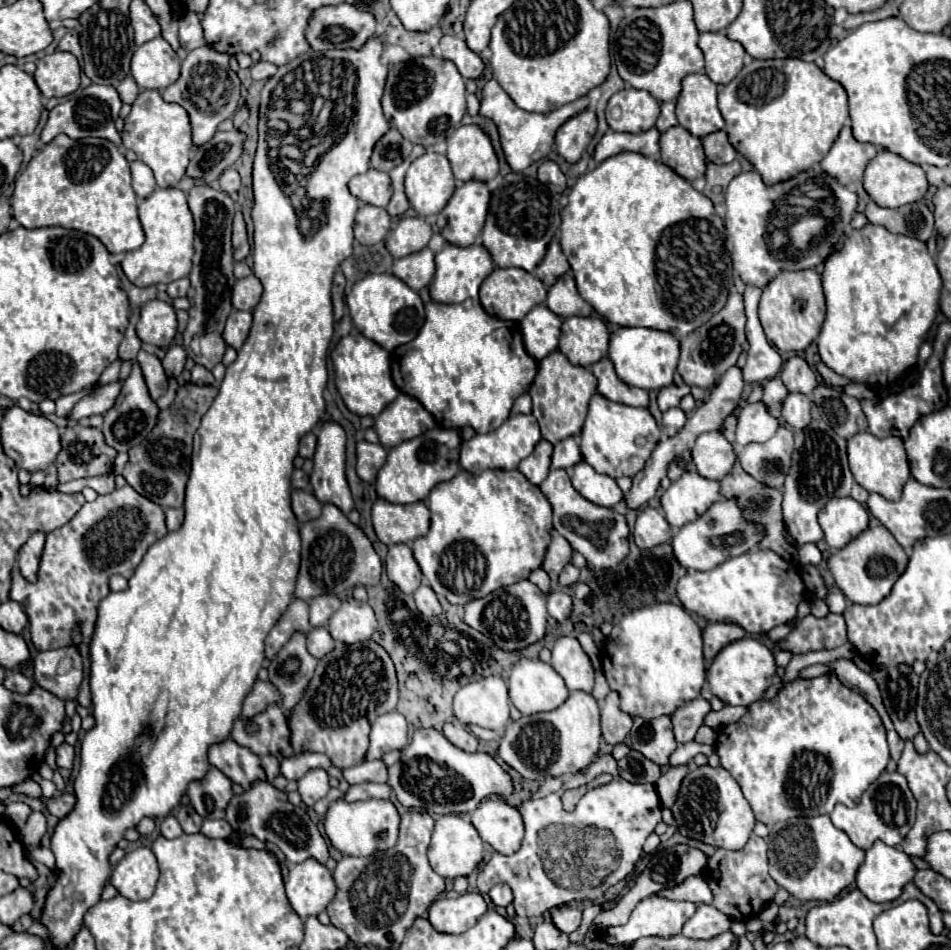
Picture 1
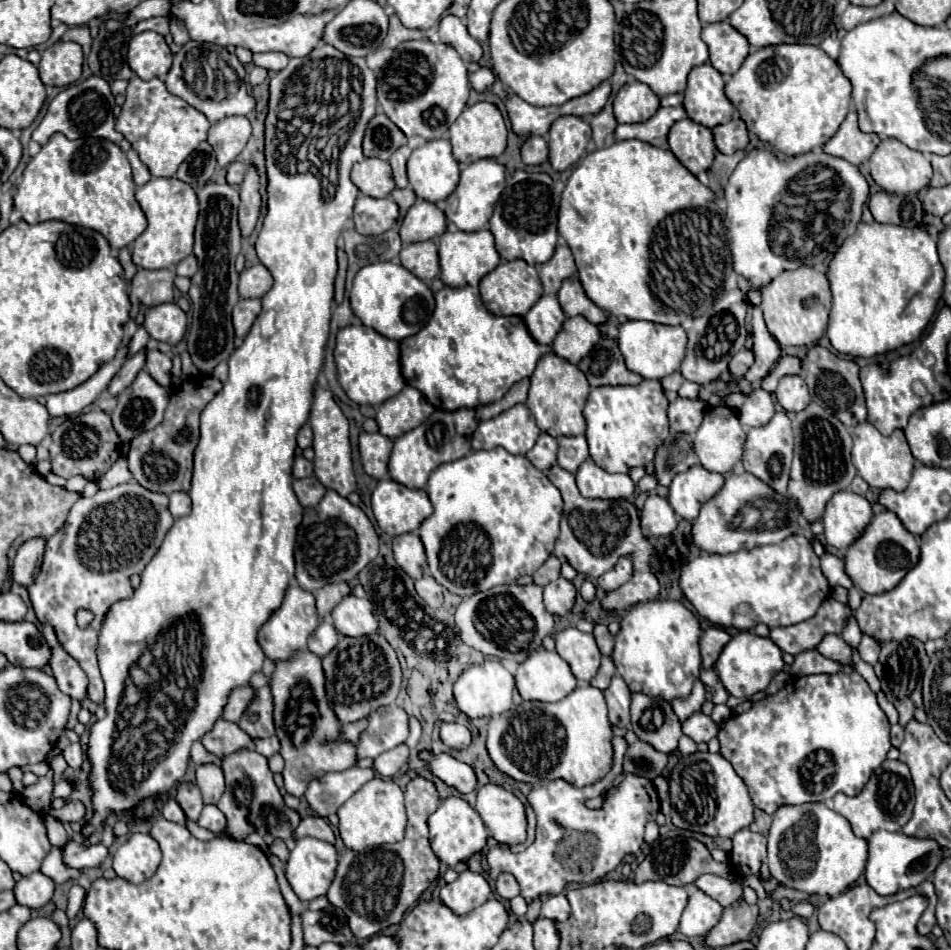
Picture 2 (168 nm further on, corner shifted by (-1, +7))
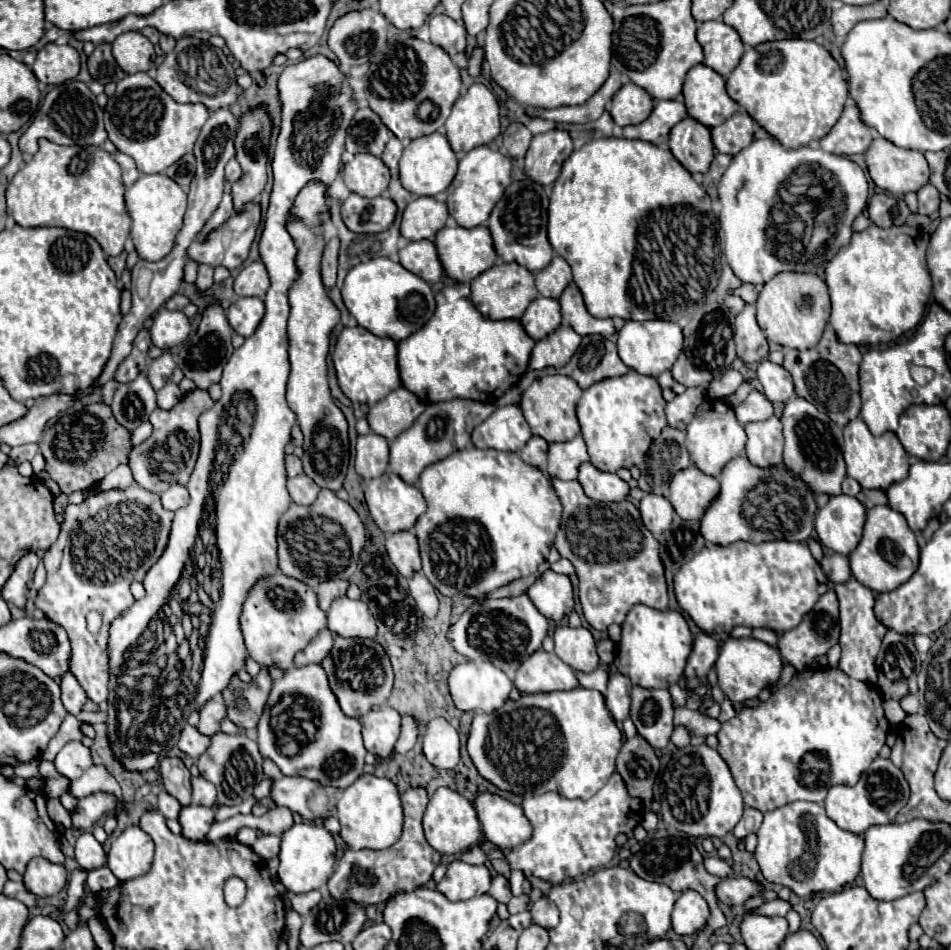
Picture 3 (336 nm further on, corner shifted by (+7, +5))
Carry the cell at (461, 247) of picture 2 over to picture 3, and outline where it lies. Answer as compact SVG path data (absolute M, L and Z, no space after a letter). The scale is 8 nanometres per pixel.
M475 226L475 228L441 228L435 236L435 246L439 250L439 260L443 262L445 274L457 282L469 282L475 276L479 276L483 270L491 268L497 260L497 252L493 248L491 232L487 226Z

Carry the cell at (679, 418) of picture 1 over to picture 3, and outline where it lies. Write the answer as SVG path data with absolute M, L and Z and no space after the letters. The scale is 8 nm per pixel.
M687 388L683 394L675 396L667 404L667 410L665 410L669 426L677 428L677 430L685 430L695 414L695 410L699 408L699 404L705 400L705 396L707 396L705 388Z

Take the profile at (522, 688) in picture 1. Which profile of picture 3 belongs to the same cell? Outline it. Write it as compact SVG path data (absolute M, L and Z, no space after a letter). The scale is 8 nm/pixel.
M537 650L517 668L515 686L521 694L573 690L579 686L575 670L555 654Z

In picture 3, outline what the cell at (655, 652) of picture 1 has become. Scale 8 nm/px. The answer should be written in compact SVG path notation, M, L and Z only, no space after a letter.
M635 606L623 624L615 664L617 670L621 674L627 674L633 684L639 684L643 688L669 688L683 676L691 648L691 630L679 612L659 612L651 610L649 606Z

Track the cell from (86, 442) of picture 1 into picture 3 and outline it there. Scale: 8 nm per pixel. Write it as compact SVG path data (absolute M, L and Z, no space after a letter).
M95 402L83 406L79 412L63 414L43 432L39 448L45 458L45 470L59 482L63 494L71 494L97 486L105 474L115 470L119 464L127 464L133 446L131 432L119 426L111 408L103 402Z

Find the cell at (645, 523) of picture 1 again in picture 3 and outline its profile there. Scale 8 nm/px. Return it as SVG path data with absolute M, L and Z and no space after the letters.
M645 494L639 502L639 512L641 512L643 524L655 536L663 534L671 526L673 514L675 514L671 502L661 494Z

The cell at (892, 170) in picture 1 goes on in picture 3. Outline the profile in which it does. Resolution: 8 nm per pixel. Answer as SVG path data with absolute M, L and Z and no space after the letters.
M875 138L871 142L871 146L865 152L865 162L867 162L867 170L869 176L873 178L873 182L877 184L877 188L887 190L891 194L907 194L907 192L917 192L921 186L925 186L929 182L929 166L927 160L921 152L917 150L905 150L899 148L895 144L891 144L885 138Z

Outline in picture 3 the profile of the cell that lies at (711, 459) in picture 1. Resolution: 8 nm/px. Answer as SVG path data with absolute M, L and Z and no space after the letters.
M707 398L697 408L693 420L687 424L687 450L691 454L691 460L695 462L695 466L701 472L705 472L709 476L715 476L715 478L719 478L723 466L731 458L735 458L735 456L745 452L745 442L747 442L745 430L739 424L739 420L735 418L733 408L725 400Z

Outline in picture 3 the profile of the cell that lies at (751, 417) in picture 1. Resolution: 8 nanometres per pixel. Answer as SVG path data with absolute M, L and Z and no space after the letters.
M751 392L745 402L741 402L735 408L735 414L741 424L757 422L757 420L767 420L773 416L773 404L763 392Z

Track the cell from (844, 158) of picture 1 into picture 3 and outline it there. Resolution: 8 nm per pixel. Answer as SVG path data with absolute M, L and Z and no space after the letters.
M855 104L845 106L837 124L829 130L827 136L819 140L819 146L823 150L851 156L851 154L863 154L869 148L873 140L871 128L861 120L859 110L853 110L853 108L857 106Z

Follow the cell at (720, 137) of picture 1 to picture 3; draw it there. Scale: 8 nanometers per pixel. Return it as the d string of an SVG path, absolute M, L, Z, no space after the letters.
M737 110L731 118L727 118L721 126L711 130L713 144L721 154L735 156L739 150L751 144L755 132L755 120L747 114L747 110Z

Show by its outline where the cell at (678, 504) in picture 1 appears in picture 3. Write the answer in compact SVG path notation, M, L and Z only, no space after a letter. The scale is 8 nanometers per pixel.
M689 466L687 470L679 470L673 480L671 480L671 494L669 494L669 502L675 508L675 512L685 518L685 520L701 520L701 516L705 514L705 510L709 508L709 504L719 496L719 482L713 476L703 474L697 466Z

